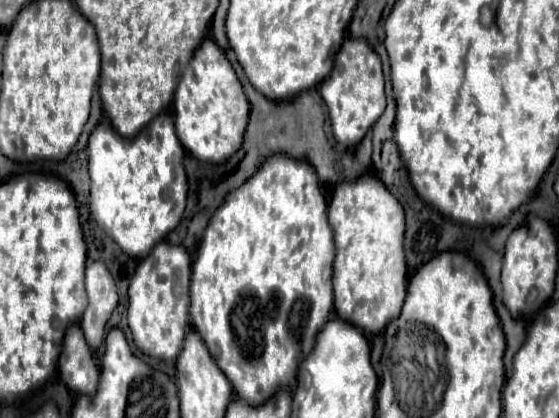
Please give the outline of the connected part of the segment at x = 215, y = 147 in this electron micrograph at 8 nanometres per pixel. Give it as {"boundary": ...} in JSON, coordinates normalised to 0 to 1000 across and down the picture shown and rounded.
{"boundary":[[[367,91],[345,124],[345,139],[324,177],[306,254],[317,325],[349,378],[363,388],[399,388],[431,349],[438,282],[445,282],[445,244],[413,148],[377,91]]]}

